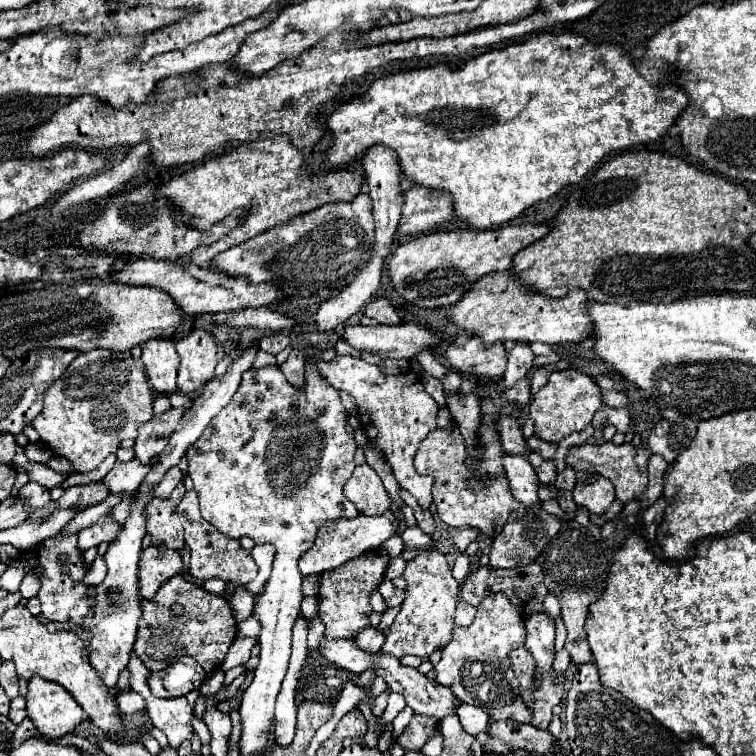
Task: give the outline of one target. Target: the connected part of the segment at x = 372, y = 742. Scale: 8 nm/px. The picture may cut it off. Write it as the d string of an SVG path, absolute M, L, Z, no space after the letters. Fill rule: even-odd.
M360 704L360 710L364 712L364 716L366 716L366 720L368 720L368 734L366 734L364 738L360 738L358 742L360 742L360 744L366 744L368 748L376 748L376 744L378 744L378 736L376 736L376 720L374 720L374 716L372 716L368 704Z

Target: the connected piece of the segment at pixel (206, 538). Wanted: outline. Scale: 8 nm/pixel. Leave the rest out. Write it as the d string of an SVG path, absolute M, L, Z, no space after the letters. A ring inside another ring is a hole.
M188 490L178 504L178 512L184 522L184 538L190 550L190 574L202 580L220 578L220 580L230 580L238 584L248 584L256 576L256 570L258 570L254 558L240 546L238 540L214 530L214 526L200 516L198 494L194 492L196 490Z

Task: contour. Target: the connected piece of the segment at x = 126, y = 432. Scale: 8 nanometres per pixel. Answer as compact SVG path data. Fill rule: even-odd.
M90 350L86 354L80 354L66 372L50 384L50 388L44 392L44 408L32 422L36 432L40 434L40 440L50 446L50 450L56 456L62 456L72 462L76 472L90 472L94 470L108 454L116 452L120 448L120 442L126 438L136 438L138 426L148 422L152 412L154 394L146 380L144 368L136 364L130 352L114 352L114 350Z

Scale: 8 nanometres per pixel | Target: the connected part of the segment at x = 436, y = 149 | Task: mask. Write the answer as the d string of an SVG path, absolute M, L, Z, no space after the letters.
M562 32L562 34L538 34L522 44L510 44L506 48L494 48L488 50L486 54L478 56L478 58L470 58L464 68L452 70L444 64L440 66L432 66L432 68L420 68L412 70L404 70L404 72L396 72L390 74L386 78L376 80L370 90L360 96L350 100L348 104L342 104L340 108L336 108L328 118L326 118L326 126L332 132L334 144L328 150L328 158L330 164L336 166L344 166L352 160L356 160L358 156L364 156L364 152L374 146L374 144L384 144L390 146L392 150L398 152L400 156L400 166L402 172L410 178L416 180L416 184L420 186L430 186L434 190L448 190L454 198L454 212L458 218L462 218L470 228L476 230L486 230L486 228L494 228L498 224L504 224L516 216L520 216L528 206L540 202L540 200L548 200L554 194L558 194L562 188L572 186L572 184L580 184L582 178L594 170L608 154L630 148L634 144L642 144L642 142L652 142L660 136L666 134L666 130L678 120L680 112L690 104L688 94L674 82L666 82L666 84L650 84L642 78L642 74L636 70L636 58L630 58L624 48L620 48L618 44L594 44L592 40L588 40L586 36L580 34L570 34L570 32Z

